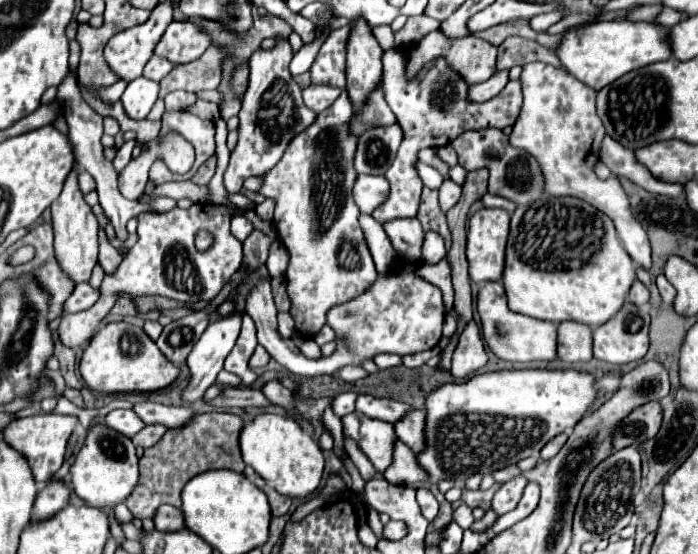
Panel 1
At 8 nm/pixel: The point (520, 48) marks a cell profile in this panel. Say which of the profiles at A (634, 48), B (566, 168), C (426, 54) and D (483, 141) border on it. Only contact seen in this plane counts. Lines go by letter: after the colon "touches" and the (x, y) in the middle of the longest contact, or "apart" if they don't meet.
A: touches (557, 58)
B: touches (543, 62)
C: touches (496, 59)
D: apart

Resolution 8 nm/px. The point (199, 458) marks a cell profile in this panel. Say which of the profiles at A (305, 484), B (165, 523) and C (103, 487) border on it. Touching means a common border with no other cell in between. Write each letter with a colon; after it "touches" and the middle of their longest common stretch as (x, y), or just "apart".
A: touches (239, 444)
B: touches (162, 504)
C: touches (136, 482)

